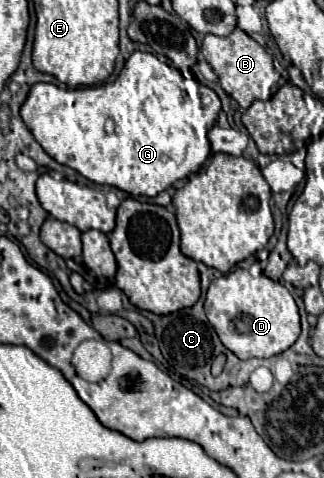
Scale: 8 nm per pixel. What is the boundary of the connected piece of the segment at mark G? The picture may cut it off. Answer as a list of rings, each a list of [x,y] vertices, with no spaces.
[[[133,51],[125,67],[113,83],[61,89],[53,83],[37,83],[31,87],[25,103],[21,105],[21,117],[31,135],[61,165],[79,171],[93,183],[113,185],[133,197],[157,197],[169,189],[175,181],[195,173],[211,155],[207,139],[221,111],[218,95],[202,85],[194,77],[185,79],[179,69],[159,61],[153,53]]]

